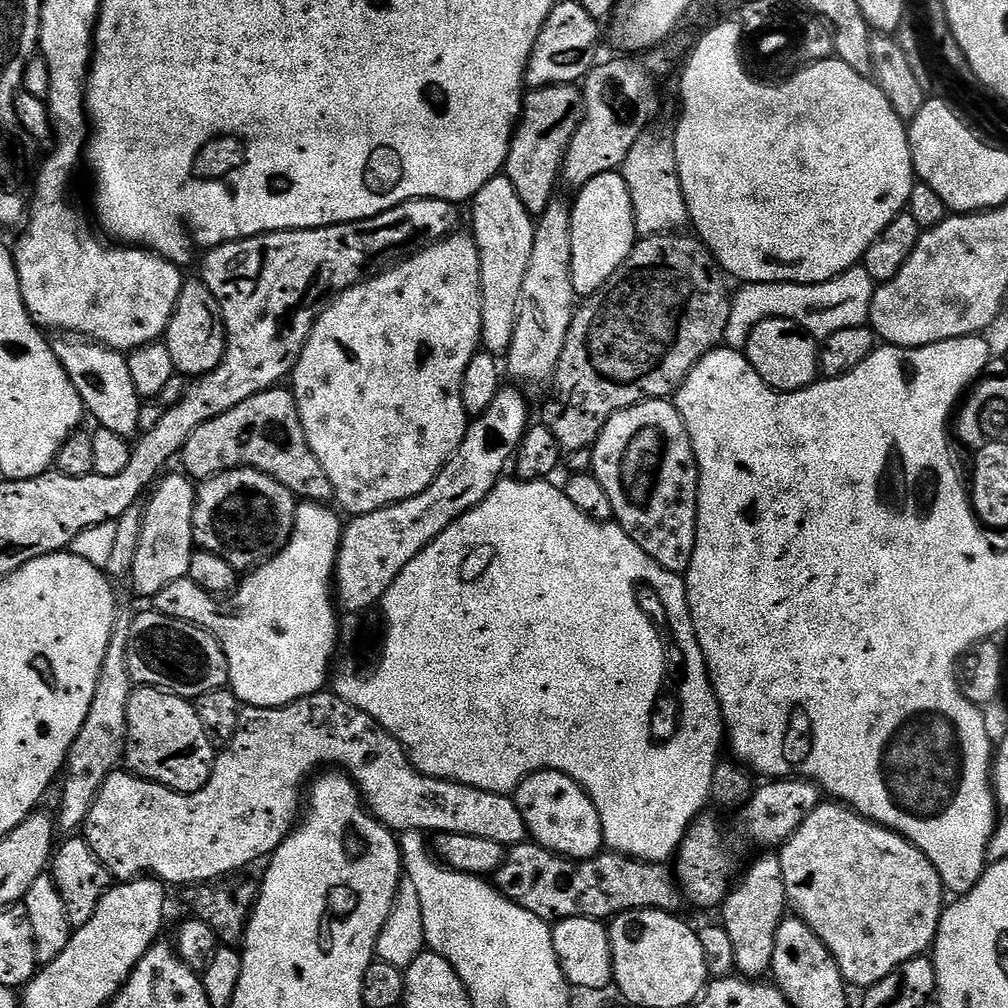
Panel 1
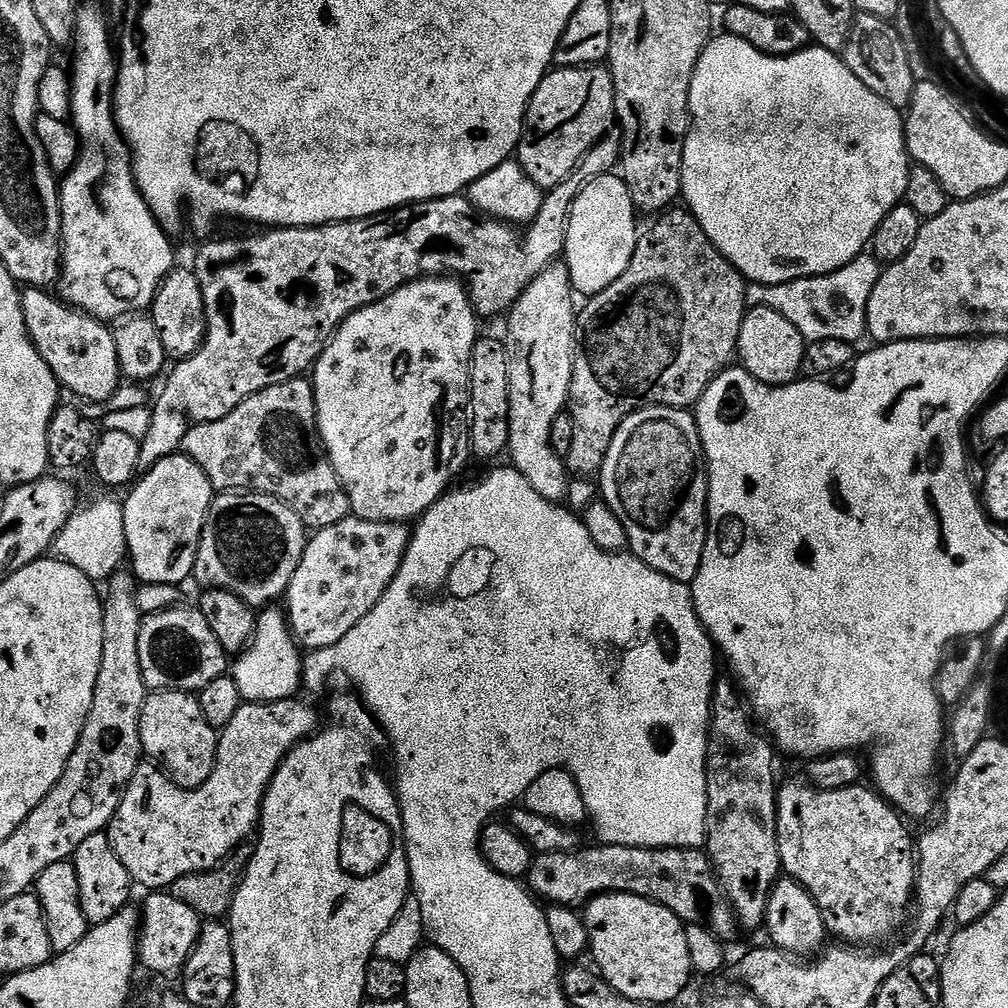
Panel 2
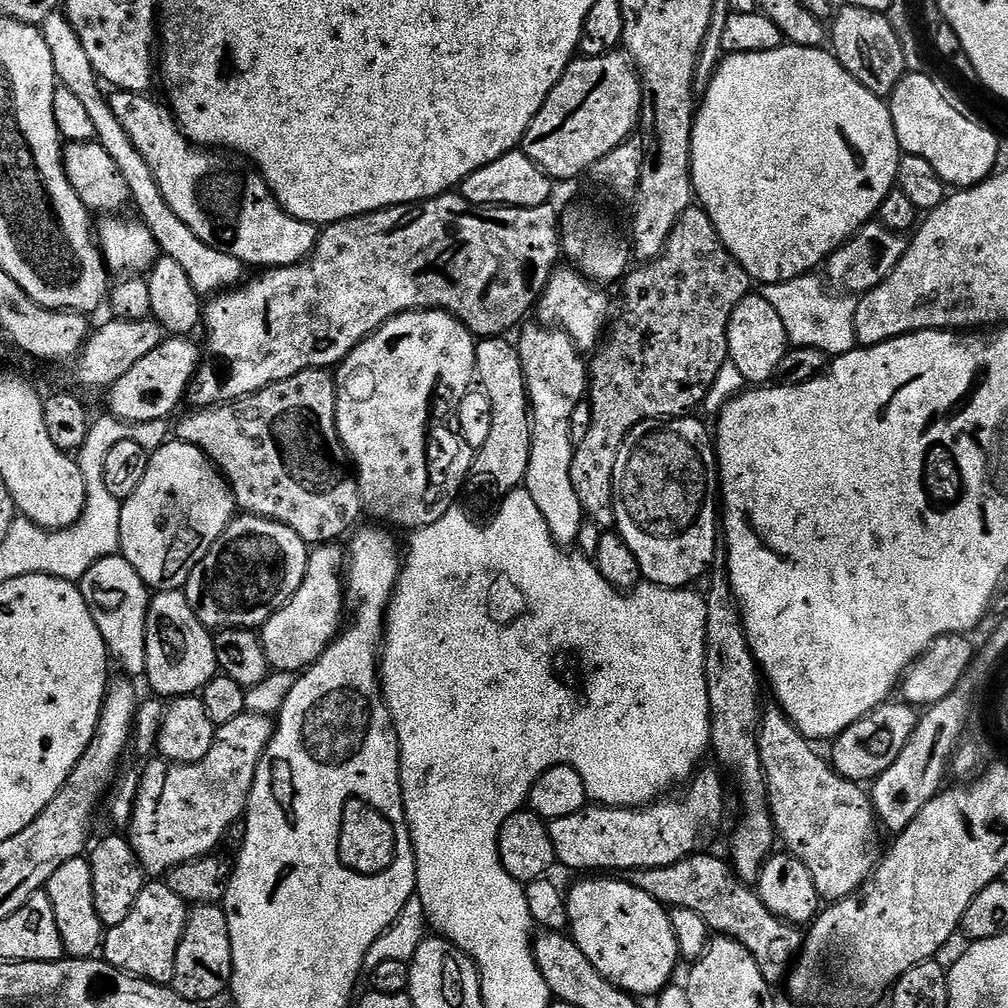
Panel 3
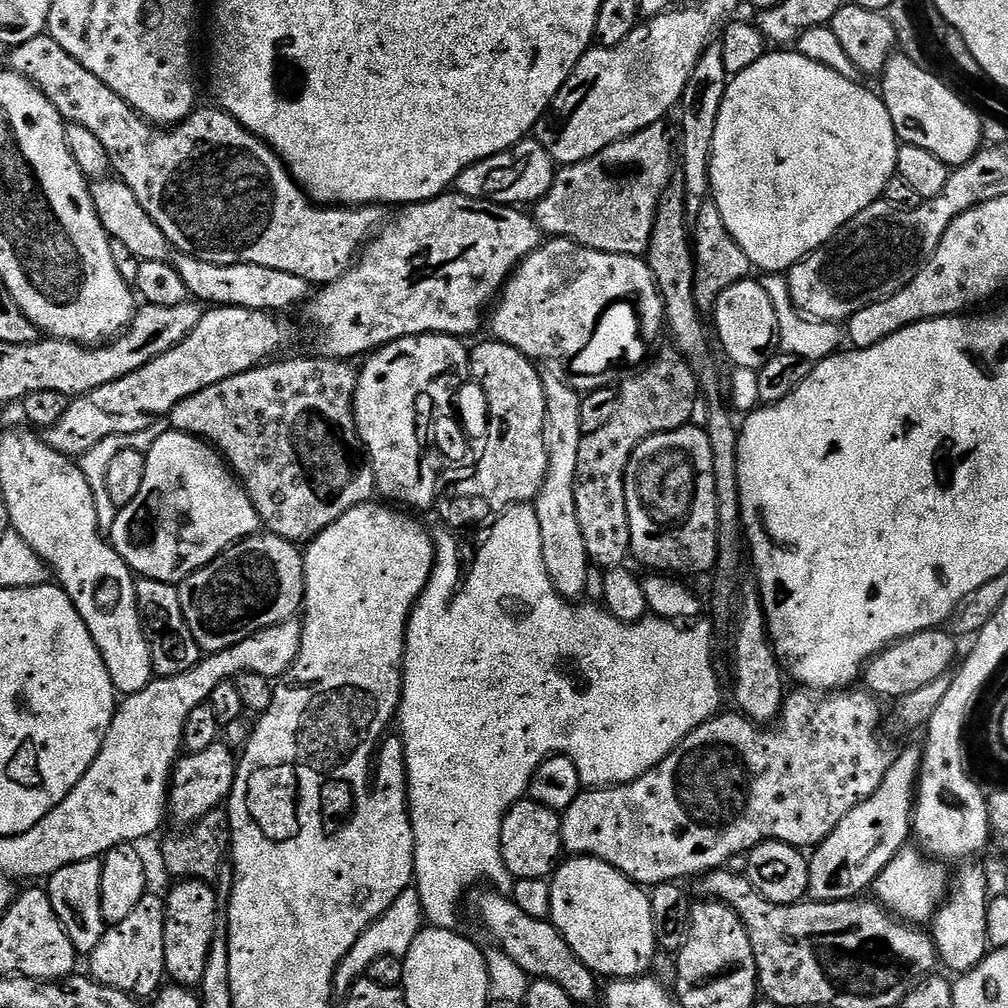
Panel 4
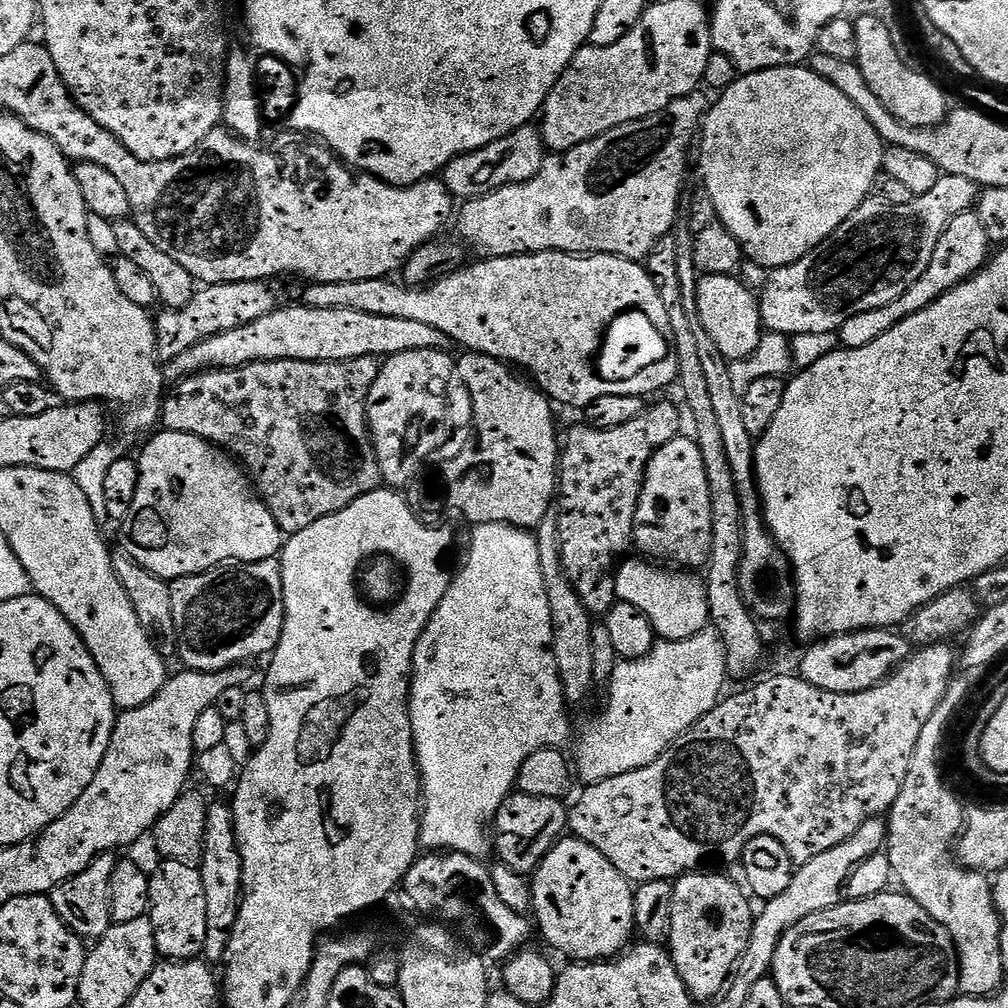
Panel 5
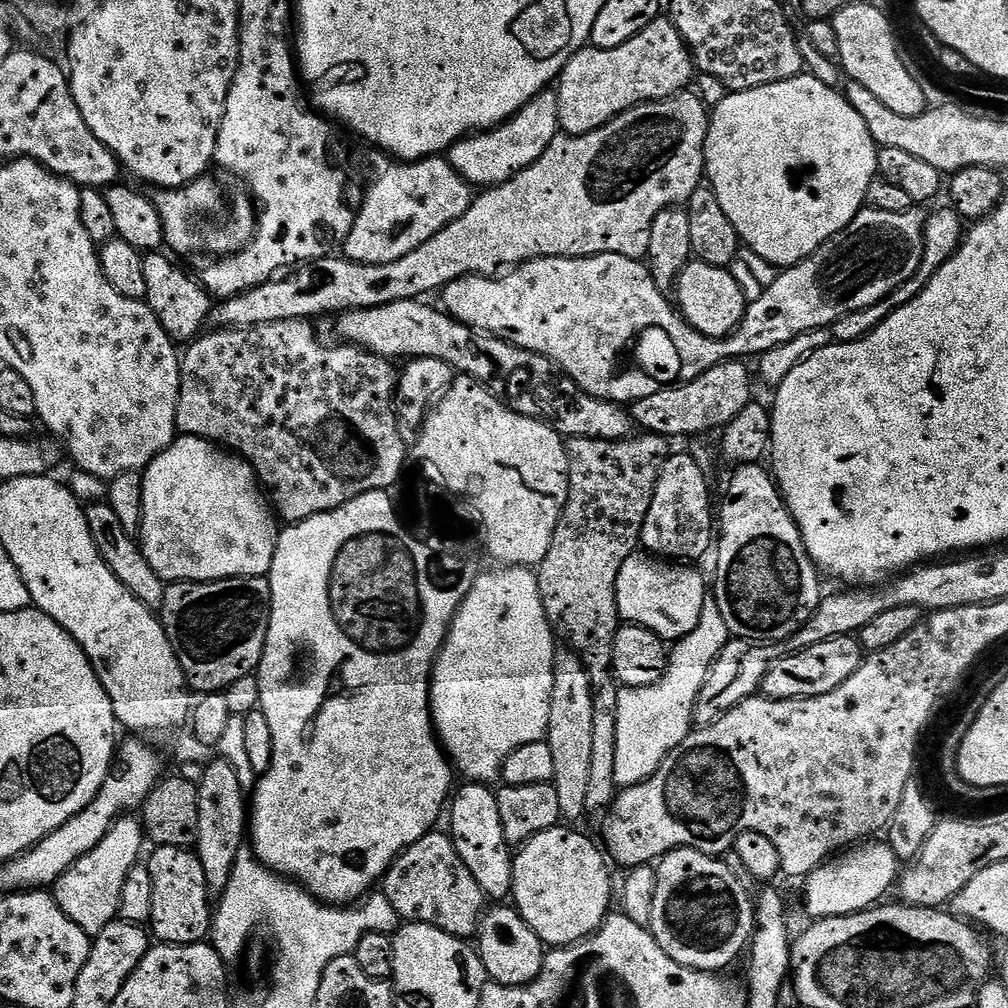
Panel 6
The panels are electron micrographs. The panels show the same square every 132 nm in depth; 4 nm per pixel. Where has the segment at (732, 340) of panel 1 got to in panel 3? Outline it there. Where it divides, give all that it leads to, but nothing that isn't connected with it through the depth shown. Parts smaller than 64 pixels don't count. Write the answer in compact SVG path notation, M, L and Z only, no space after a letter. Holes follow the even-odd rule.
M816 274L799 276L786 282L765 284L760 294L770 302L770 306L774 306L774 310L778 310L778 318L782 318L782 326L786 326L789 345L822 350L835 358L857 347L854 326L856 300L848 294L837 294L821 277L820 280Z

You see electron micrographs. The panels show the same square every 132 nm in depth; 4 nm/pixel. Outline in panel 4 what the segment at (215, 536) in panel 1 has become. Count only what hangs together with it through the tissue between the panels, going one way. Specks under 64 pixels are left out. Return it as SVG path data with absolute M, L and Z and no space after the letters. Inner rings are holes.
M271 534L247 536L186 577L179 590L186 626L190 626L190 634L194 634L194 642L198 642L201 653L221 652L230 646L238 646L238 642L270 626L293 619L301 611L304 602L304 557L301 549L291 540Z

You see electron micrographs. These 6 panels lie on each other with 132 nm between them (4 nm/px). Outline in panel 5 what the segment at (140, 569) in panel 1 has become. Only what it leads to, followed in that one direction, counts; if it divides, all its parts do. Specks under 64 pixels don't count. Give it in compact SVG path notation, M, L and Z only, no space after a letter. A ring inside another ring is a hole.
M160 430L152 438L144 453L138 456L138 494L134 494L134 506L122 522L121 547L132 560L147 572L171 582L183 576L209 572L229 562L245 564L279 557L286 534L278 522L274 522L274 514L270 514L260 499L247 471L229 453L194 434Z

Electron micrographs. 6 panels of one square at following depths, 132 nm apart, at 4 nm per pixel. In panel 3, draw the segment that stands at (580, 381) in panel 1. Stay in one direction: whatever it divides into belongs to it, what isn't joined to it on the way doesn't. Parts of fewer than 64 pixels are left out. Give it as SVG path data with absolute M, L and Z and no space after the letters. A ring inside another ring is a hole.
M699 206L688 208L686 214L682 214L660 257L641 263L639 267L637 272L629 271L623 281L624 304L628 307L628 329L621 334L617 344L605 343L591 357L590 431L585 440L575 445L570 466L570 478L574 482L578 502L582 502L587 519L594 521L602 530L611 529L616 523L612 509L612 475L622 442L630 430L634 430L634 426L643 420L663 420L691 413L691 408L698 407L707 398L712 383L719 378L724 364L726 368L729 363L730 318L738 302L750 295L754 287L752 277L746 274L737 260L732 259L720 241L714 222L710 222L704 209Z

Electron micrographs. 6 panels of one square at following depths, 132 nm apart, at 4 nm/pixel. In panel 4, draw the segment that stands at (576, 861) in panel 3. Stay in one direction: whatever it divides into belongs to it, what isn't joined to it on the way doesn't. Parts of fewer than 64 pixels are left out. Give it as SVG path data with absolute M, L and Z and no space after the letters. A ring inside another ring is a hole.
M796 686L785 695L784 708L780 711L778 719L771 726L761 726L752 723L747 716L735 714L736 716L723 716L717 714L702 726L698 726L688 737L678 745L658 767L639 776L630 784L615 784L612 788L593 788L581 791L574 802L562 813L560 825L562 826L562 842L564 852L572 856L593 856L618 870L626 878L630 878L641 886L655 886L658 884L670 884L673 882L684 882L684 879L703 876L706 872L714 872L717 868L725 867L731 856L743 857L745 854L757 848L766 840L777 840L788 844L792 848L801 850L815 849L825 838L878 786L882 786L882 778L886 778L886 770L890 770L894 759L894 751L886 741L880 737L880 704L877 697L867 691L859 690L837 690L831 694L817 694L803 686Z

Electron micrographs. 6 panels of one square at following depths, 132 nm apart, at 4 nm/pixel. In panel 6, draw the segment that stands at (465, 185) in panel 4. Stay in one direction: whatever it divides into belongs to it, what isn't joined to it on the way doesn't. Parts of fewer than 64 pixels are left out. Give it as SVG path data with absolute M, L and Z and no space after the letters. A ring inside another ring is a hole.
M545 90L526 102L526 106L522 106L522 110L518 110L518 114L510 117L504 124L486 132L465 136L463 140L453 144L448 149L446 158L466 183L477 189L487 190L513 180L518 173L526 170L526 166L538 162L538 158L546 154L546 146L554 142L559 132L558 98L555 91Z

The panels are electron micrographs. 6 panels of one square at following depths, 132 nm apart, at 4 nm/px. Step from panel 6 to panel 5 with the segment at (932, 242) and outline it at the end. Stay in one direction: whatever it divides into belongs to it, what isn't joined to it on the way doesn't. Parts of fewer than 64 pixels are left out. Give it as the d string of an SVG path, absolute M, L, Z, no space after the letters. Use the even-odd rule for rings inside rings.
M975 211L958 214L958 218L954 218L954 222L950 222L950 226L946 226L946 234L942 234L942 238L938 238L938 250L934 250L934 258L930 262L926 274L922 274L922 278L918 278L918 282L914 282L914 286L910 286L910 290L906 290L906 294L902 294L902 298L898 298L878 310L870 310L866 314L858 314L854 318L850 318L850 322L846 322L840 327L838 335L841 345L845 348L870 346L870 342L874 342L874 338L882 338L882 334L886 334L886 330L894 330L894 326L898 326L898 322L918 314L918 310L926 310L926 306L930 306L935 300L942 298L942 294L946 294L962 281L976 275L990 260L988 248L990 249L988 232L980 224Z

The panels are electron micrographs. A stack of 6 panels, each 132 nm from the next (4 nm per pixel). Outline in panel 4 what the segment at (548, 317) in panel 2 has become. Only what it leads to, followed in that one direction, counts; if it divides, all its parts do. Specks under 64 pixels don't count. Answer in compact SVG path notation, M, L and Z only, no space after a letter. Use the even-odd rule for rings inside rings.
M550 374L544 376L544 393L546 394L546 422L544 423L544 441L548 455L546 478L542 482L542 490L536 495L534 507L538 514L538 530L542 530L542 562L546 562L546 574L550 574L550 582L554 590L565 600L576 602L584 596L586 590L586 574L590 561L586 542L582 542L582 526L578 526L578 506L574 498L574 478L578 470L578 446L584 435L582 425L578 423L581 393L575 392L564 380Z

